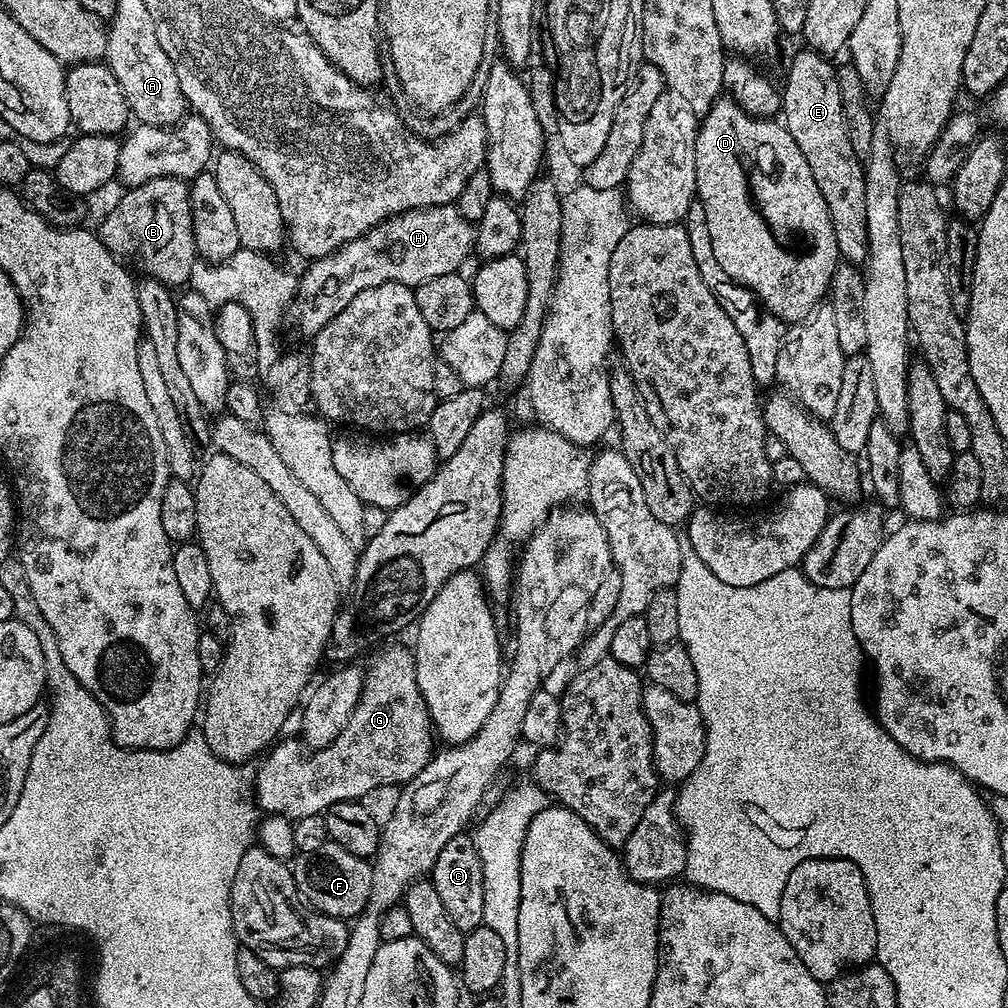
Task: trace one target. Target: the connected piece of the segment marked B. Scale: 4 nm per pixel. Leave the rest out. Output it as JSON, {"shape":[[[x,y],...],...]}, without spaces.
{"shape":[[[173,176],[154,178],[136,188],[128,188],[125,196],[105,214],[98,227],[101,242],[117,258],[137,256],[144,264],[152,260],[150,276],[158,282],[169,286],[187,285],[198,263],[188,190],[189,185],[185,181]]]}

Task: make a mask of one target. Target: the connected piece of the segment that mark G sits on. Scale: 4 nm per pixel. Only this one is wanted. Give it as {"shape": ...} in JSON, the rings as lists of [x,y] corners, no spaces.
{"shape":[[[388,642],[380,646],[385,648],[378,649],[376,657],[369,662],[364,672],[364,689],[358,698],[358,704],[354,706],[354,714],[350,714],[350,722],[342,726],[342,734],[338,734],[338,738],[334,738],[330,746],[309,751],[307,753],[309,756],[304,760],[306,748],[299,739],[296,739],[297,741],[281,739],[259,761],[261,764],[256,776],[254,772],[254,792],[256,788],[255,803],[258,808],[260,803],[261,813],[284,816],[293,822],[307,816],[318,816],[327,812],[330,806],[338,802],[363,801],[364,795],[374,791],[375,788],[384,788],[387,784],[406,785],[432,761],[434,729],[432,720],[428,716],[426,702],[418,690],[416,658],[413,649],[392,643],[396,642]]]}

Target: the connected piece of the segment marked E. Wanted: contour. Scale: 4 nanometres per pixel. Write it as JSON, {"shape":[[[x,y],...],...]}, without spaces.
{"shape":[[[803,50],[788,64],[788,77],[782,83],[782,123],[788,133],[798,142],[798,150],[806,162],[810,162],[810,171],[822,198],[826,198],[826,210],[834,226],[834,238],[838,242],[841,257],[848,262],[864,262],[868,259],[868,235],[866,234],[866,186],[864,185],[865,165],[856,156],[847,137],[846,118],[843,117],[842,94],[839,90],[839,78],[833,61],[820,52]]]}

